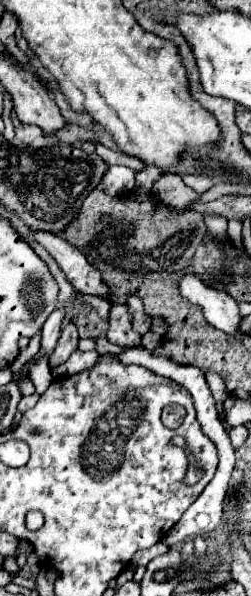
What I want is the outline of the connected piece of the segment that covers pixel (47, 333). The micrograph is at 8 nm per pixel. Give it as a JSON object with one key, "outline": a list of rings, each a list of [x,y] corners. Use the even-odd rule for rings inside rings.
{"outline":[[[58,307],[44,323],[42,327],[42,345],[40,345],[40,351],[44,351],[46,355],[52,353],[52,347],[56,347],[56,339],[62,331],[62,323],[66,319],[66,309],[64,307]]]}

